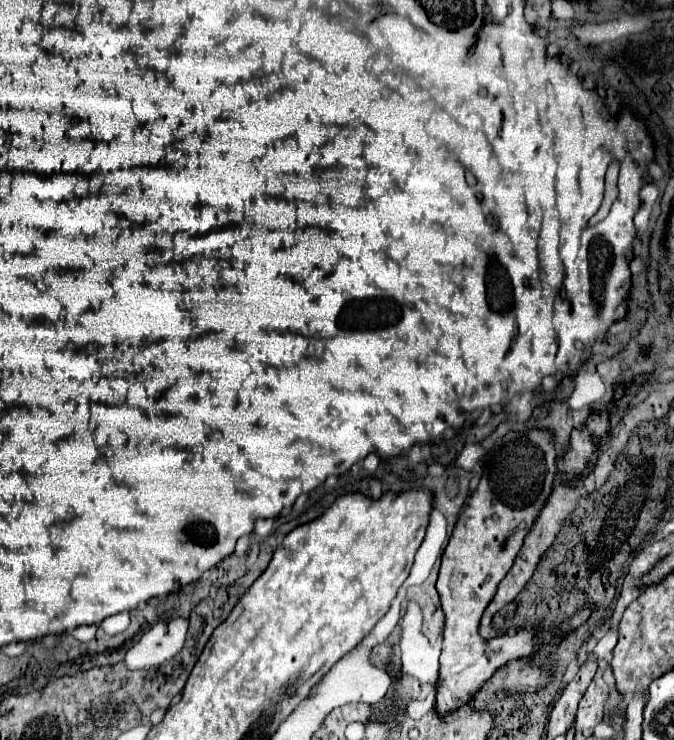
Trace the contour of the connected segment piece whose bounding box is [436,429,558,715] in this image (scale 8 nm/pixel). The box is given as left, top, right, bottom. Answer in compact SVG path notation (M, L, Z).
M546 429L506 433L482 463L478 487L460 513L442 555L436 585L446 615L436 697L436 709L440 715L452 711L452 707L460 707L460 703L468 703L492 673L508 661L530 657L540 649L540 627L526 627L520 633L482 639L478 635L478 625L498 583L510 571L524 537L548 501L556 473L554 435Z

